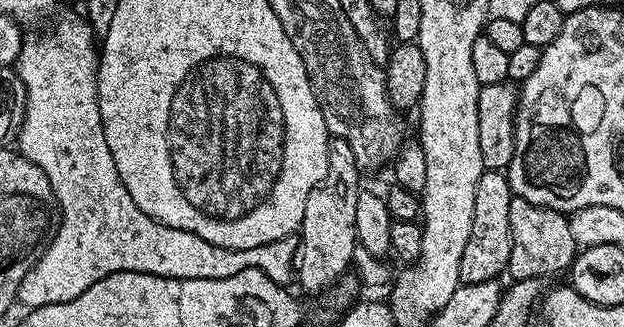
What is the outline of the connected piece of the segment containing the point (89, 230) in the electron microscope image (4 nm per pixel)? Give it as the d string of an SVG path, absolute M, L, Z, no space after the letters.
M78 17L57 19L55 31L48 38L39 38L36 42L24 41L17 59L17 73L21 84L25 84L27 97L23 125L17 131L17 149L30 162L37 164L41 172L45 172L59 202L61 215L59 228L46 243L39 261L33 268L29 268L29 272L25 272L25 280L21 280L18 305L23 305L27 310L36 310L49 304L65 304L69 300L77 300L77 296L81 296L85 288L97 284L97 280L113 272L137 272L139 275L152 274L185 280L225 280L229 276L237 276L237 272L260 270L265 272L265 276L269 276L269 280L280 284L290 283L297 266L298 237L273 240L273 244L261 244L257 248L230 250L209 244L209 240L201 240L201 236L193 236L193 232L169 228L153 220L145 212L141 212L137 204L133 204L133 196L129 196L125 184L121 182L121 176L117 176L113 152L109 152L109 144L105 144L99 111L97 39L86 17Z

